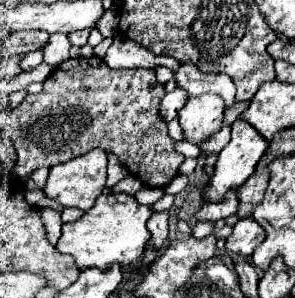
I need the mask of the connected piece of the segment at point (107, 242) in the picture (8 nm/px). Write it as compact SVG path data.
M118 192L112 196L102 194L96 204L82 214L80 220L62 224L62 236L56 244L60 254L70 254L80 270L100 268L108 270L112 264L128 266L144 252L144 244L150 240L146 220L152 216L152 208L138 204L134 196Z

